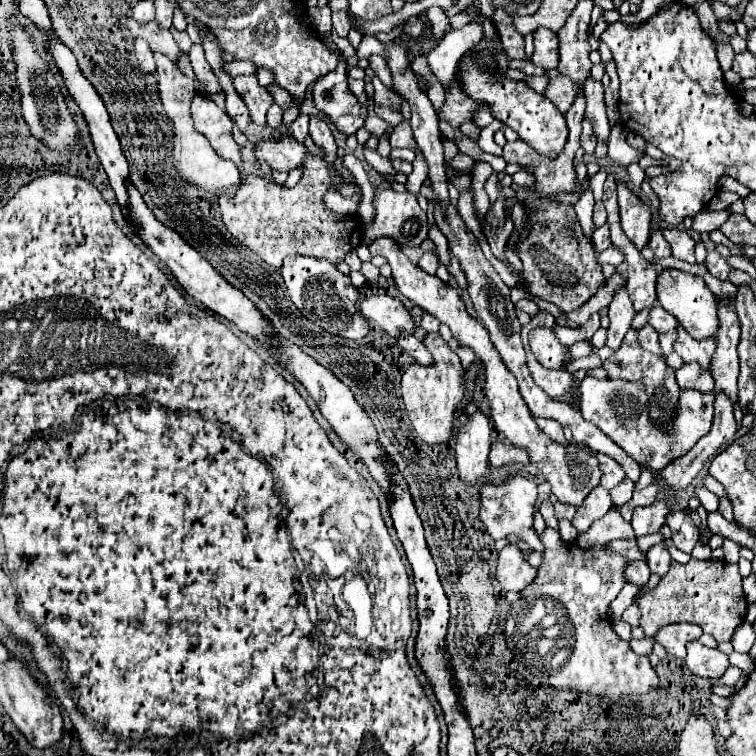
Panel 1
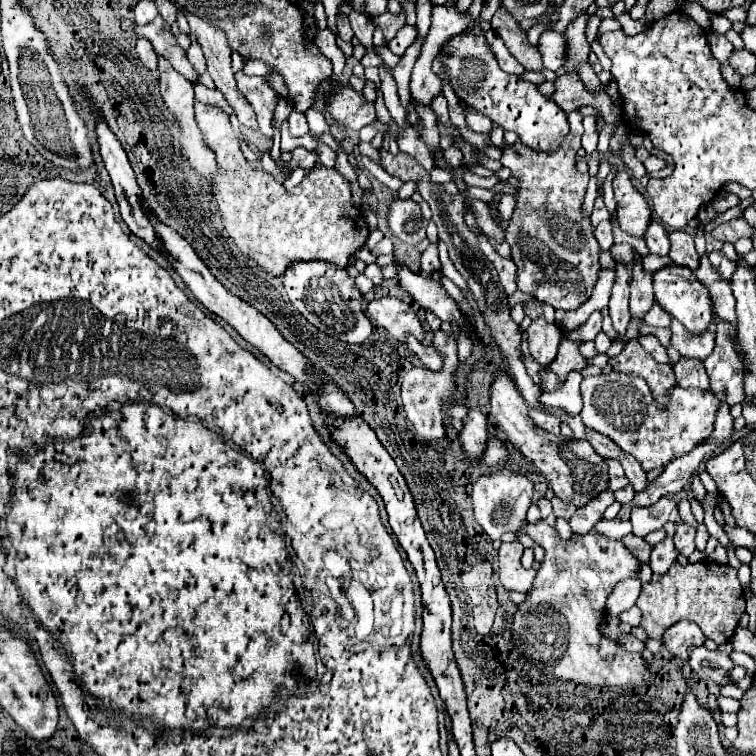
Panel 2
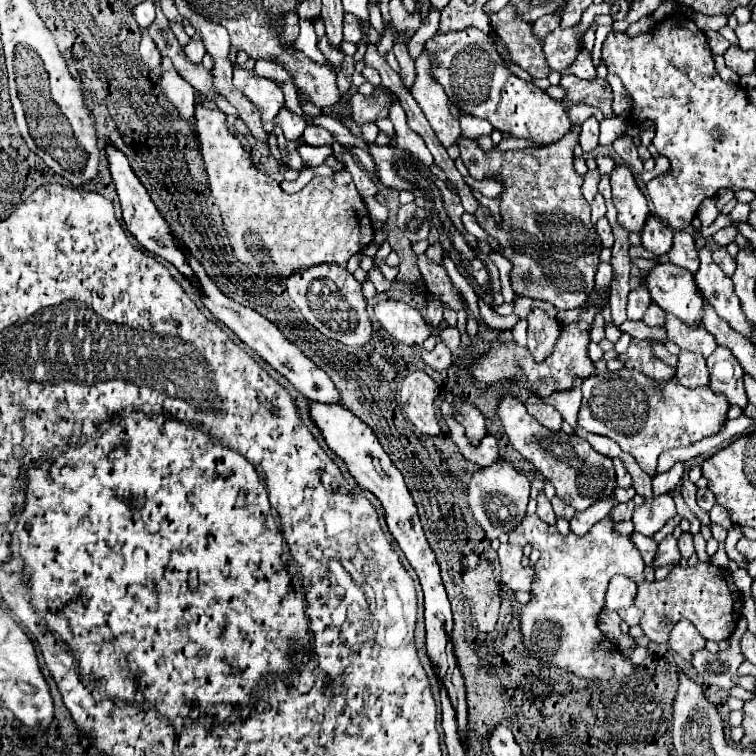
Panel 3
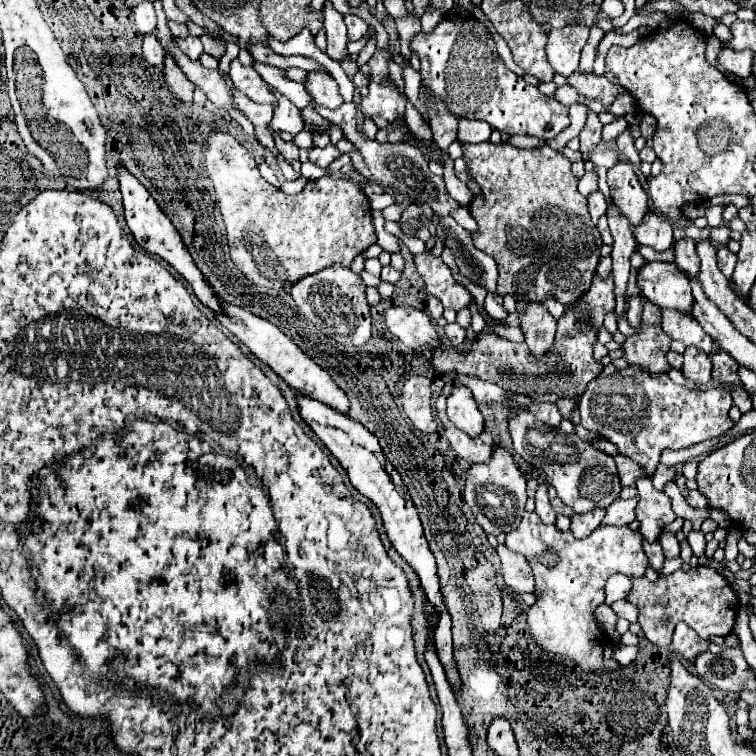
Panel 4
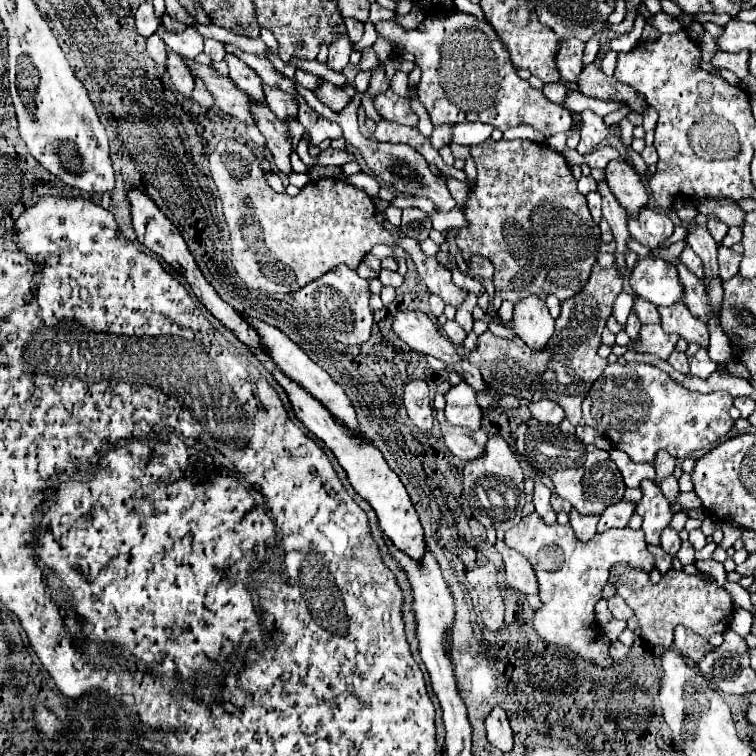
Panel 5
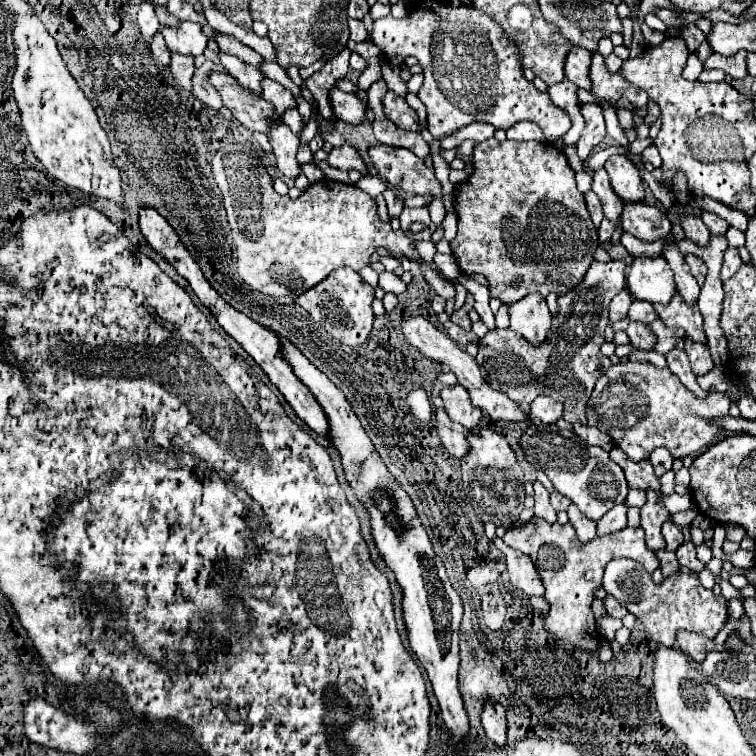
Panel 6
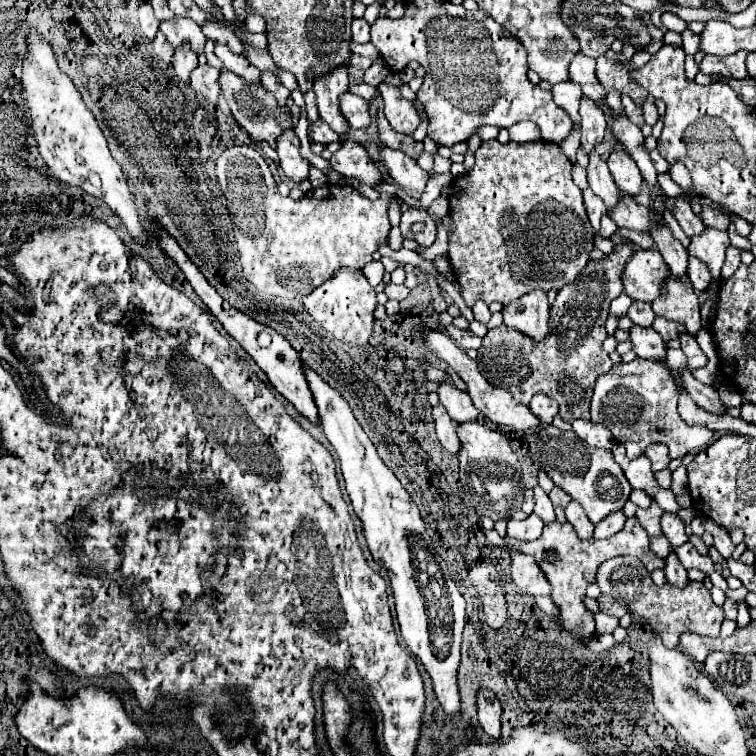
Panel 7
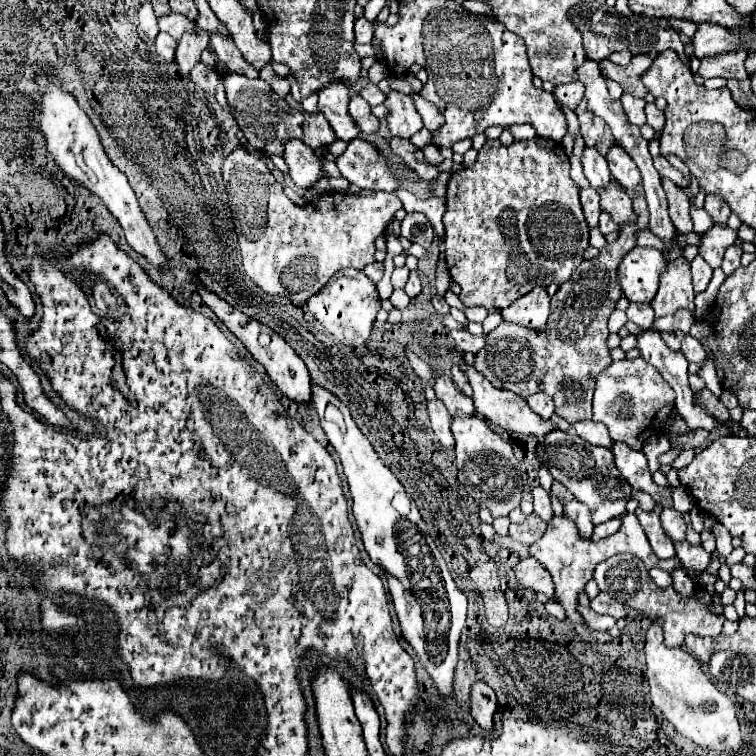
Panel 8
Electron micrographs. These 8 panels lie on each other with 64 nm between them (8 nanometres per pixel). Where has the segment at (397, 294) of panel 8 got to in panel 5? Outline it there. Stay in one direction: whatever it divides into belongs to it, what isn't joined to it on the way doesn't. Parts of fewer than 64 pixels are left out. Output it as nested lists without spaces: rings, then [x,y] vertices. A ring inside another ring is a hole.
[[[387,269],[381,270],[379,279],[384,286],[391,285],[395,288],[403,283],[403,277],[397,271],[391,272]]]

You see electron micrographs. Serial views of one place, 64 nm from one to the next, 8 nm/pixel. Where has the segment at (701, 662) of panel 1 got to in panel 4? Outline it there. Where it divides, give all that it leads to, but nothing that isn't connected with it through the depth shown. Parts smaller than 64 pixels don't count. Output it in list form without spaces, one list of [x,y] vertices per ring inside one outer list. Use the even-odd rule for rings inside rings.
[[[726,648],[722,650],[722,654],[698,654],[694,668],[708,684],[714,684],[716,688],[728,692],[744,690],[746,680],[752,676],[740,648]]]

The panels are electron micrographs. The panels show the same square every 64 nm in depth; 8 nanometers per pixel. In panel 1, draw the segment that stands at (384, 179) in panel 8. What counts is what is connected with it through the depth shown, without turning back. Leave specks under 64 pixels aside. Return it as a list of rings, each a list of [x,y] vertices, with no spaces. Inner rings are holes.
[[[290,134],[256,140],[252,144],[254,158],[266,162],[272,170],[280,170],[280,172],[290,172],[292,168],[302,166],[304,150],[306,148],[296,140],[292,140]]]

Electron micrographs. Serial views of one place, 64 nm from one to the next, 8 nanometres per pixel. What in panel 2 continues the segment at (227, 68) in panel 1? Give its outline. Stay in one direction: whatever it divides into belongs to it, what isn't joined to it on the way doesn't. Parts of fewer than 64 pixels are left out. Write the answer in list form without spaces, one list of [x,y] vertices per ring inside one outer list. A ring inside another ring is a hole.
[[[244,60],[244,68],[242,68],[246,74],[258,74],[258,76],[264,76],[264,74],[270,74],[274,72],[272,68],[268,68],[264,62],[252,62],[252,60]]]

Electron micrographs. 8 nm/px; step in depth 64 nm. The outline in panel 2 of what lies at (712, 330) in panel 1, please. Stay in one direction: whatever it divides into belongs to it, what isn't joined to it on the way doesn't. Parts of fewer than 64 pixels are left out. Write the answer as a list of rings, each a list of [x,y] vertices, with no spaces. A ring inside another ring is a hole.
[[[666,266],[658,272],[654,272],[654,294],[656,302],[676,320],[680,320],[688,332],[702,334],[710,328],[714,314],[712,314],[712,298],[708,298],[708,286],[704,286],[692,270],[684,266]]]

